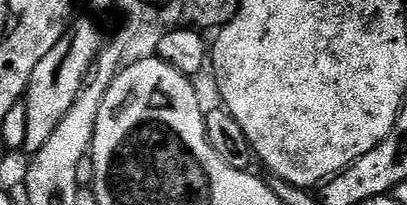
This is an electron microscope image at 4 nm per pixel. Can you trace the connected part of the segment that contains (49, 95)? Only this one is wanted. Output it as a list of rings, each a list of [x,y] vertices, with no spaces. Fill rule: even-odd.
[[[88,20],[78,24],[71,29],[67,38],[60,40],[58,46],[50,50],[50,54],[46,54],[46,58],[42,58],[42,62],[38,62],[38,67],[28,83],[28,90],[22,97],[26,108],[26,138],[23,146],[25,153],[35,154],[38,150],[42,150],[50,134],[58,130],[70,106],[74,106],[74,102],[84,91],[86,81],[106,43],[106,36],[100,33],[98,25],[91,24]]]

